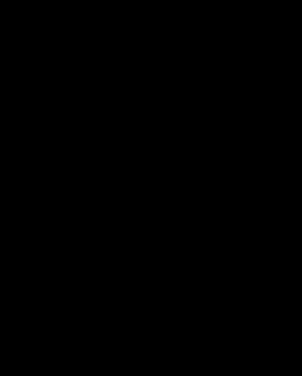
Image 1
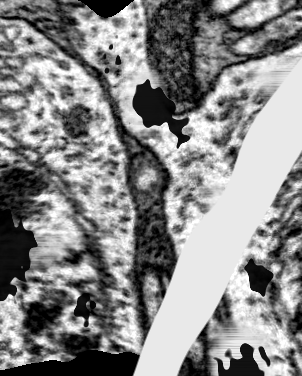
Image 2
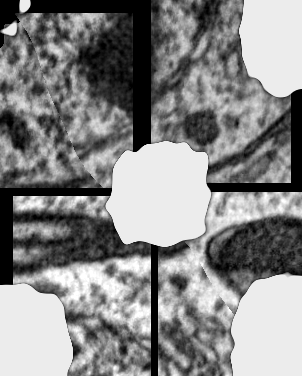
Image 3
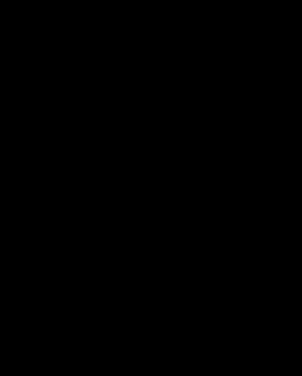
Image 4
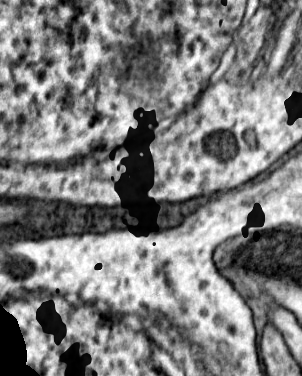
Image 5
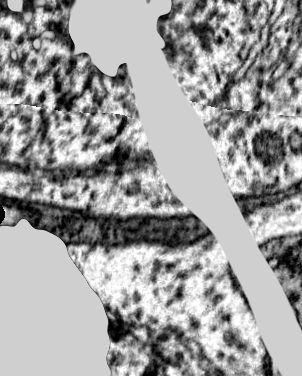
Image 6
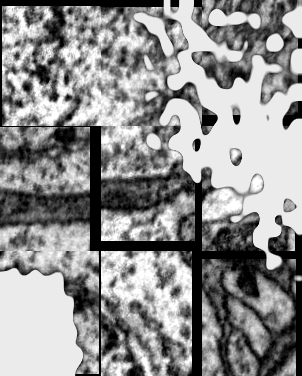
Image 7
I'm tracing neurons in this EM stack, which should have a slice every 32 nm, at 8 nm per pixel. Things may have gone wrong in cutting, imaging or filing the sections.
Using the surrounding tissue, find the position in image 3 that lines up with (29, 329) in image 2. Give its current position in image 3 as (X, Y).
(2, 115)

